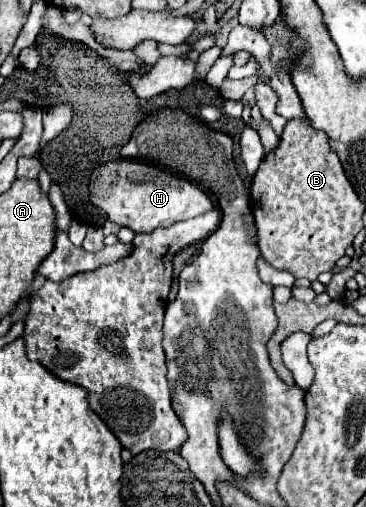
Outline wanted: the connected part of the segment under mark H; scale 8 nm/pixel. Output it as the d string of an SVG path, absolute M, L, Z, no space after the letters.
M119 159L99 165L89 181L89 201L103 209L111 221L129 227L135 233L153 231L157 227L169 227L177 221L191 219L213 207L205 191L193 183L175 177L167 171L151 167L147 163Z

